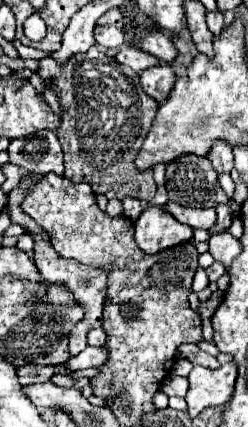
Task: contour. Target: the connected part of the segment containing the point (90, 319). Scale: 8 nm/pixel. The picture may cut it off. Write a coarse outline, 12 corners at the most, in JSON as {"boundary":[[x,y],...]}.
{"boundary":[[35,236],[33,262],[43,280],[71,290],[85,310],[69,334],[69,352],[87,346],[103,322],[107,272],[57,256]]}

